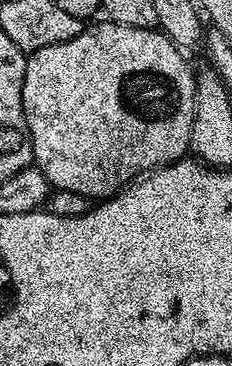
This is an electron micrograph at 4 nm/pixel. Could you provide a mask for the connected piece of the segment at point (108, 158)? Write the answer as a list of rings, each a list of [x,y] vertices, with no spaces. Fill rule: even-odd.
[[[107,19],[101,21],[101,25],[89,24],[81,33],[74,35],[74,39],[66,39],[66,43],[54,43],[50,47],[35,49],[33,53],[27,54],[26,75],[22,83],[22,107],[26,115],[35,168],[40,169],[42,175],[46,175],[53,190],[74,191],[74,195],[82,195],[89,199],[114,197],[125,185],[131,185],[133,181],[159,169],[161,165],[173,165],[181,160],[190,149],[190,131],[194,127],[196,110],[194,69],[188,66],[188,61],[184,58],[187,56],[176,48],[171,39],[156,29],[126,27]]]

